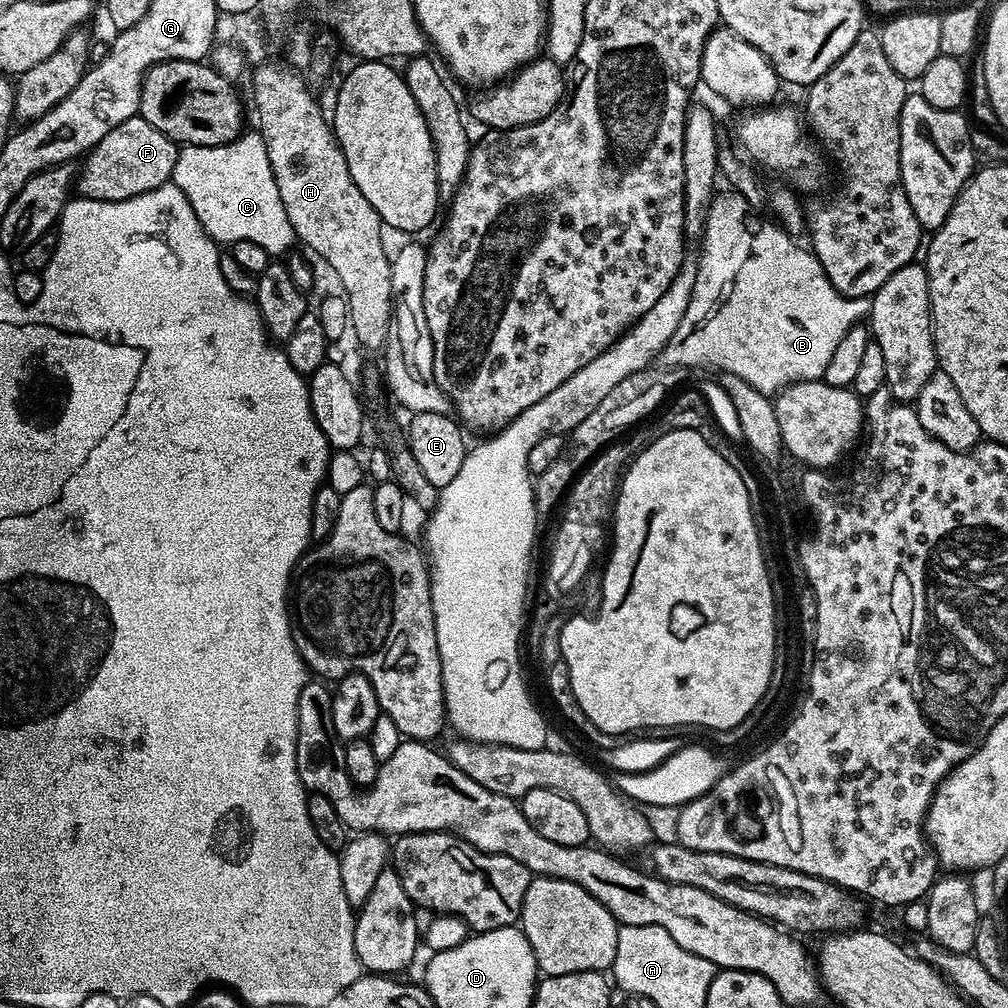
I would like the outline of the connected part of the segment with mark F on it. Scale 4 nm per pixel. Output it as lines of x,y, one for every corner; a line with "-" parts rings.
139,114
131,116
122,126
114,126
83,157
84,169
78,172
75,191
80,191
77,193
86,200
125,200
146,194
171,181
179,152
176,141
162,134
162,130
150,126

